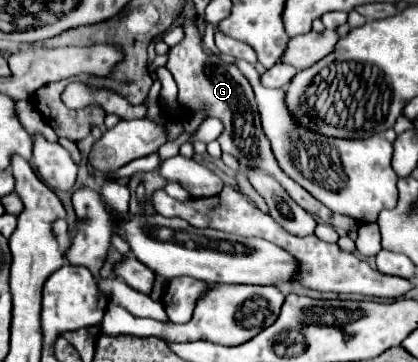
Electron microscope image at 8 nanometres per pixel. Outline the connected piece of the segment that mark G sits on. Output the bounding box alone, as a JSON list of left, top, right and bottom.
[169,22,359,230]

